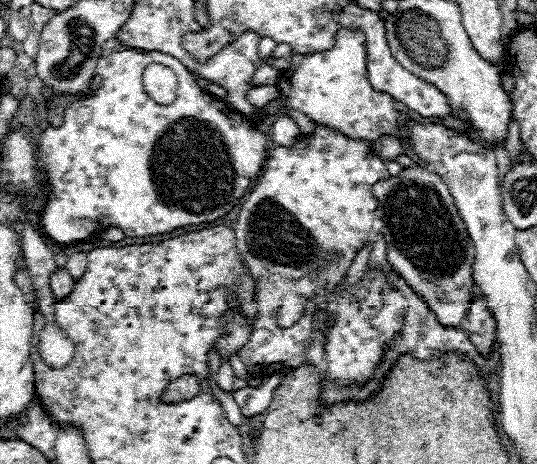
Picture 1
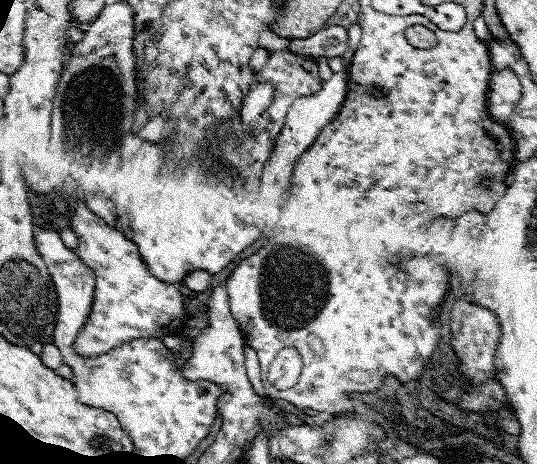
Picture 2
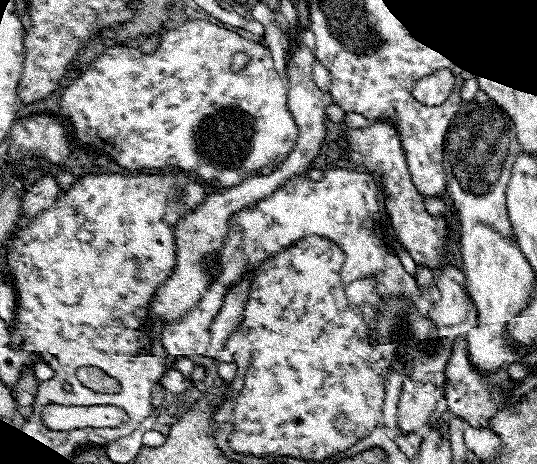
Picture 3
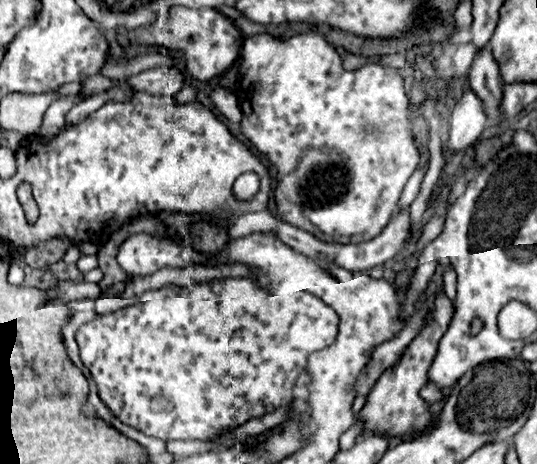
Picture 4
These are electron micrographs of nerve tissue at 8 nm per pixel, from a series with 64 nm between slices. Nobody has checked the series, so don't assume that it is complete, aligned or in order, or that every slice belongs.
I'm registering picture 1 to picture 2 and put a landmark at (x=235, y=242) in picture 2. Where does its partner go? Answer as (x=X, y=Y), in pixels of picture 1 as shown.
(x=268, y=187)

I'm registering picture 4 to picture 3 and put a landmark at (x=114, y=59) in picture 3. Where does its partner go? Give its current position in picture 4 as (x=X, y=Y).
(x=319, y=44)

